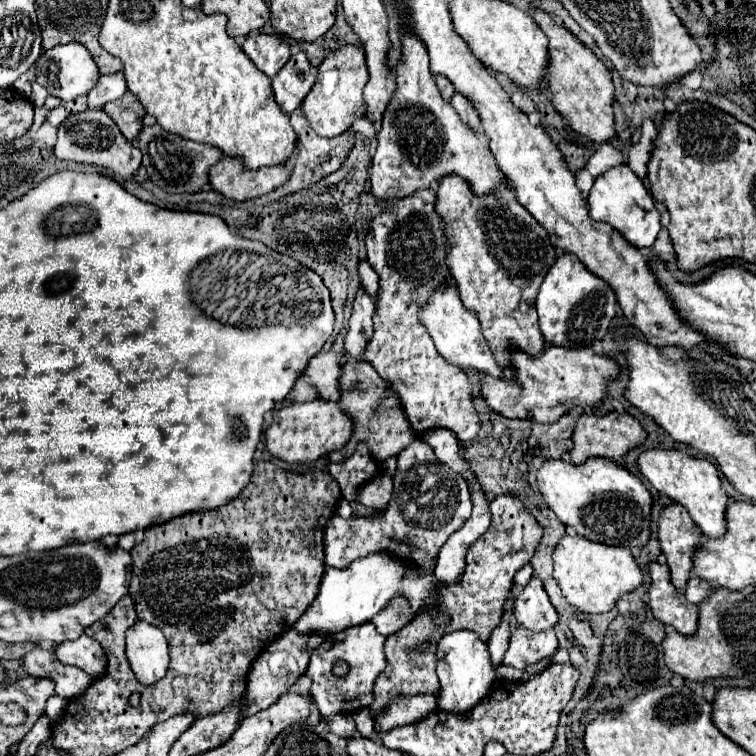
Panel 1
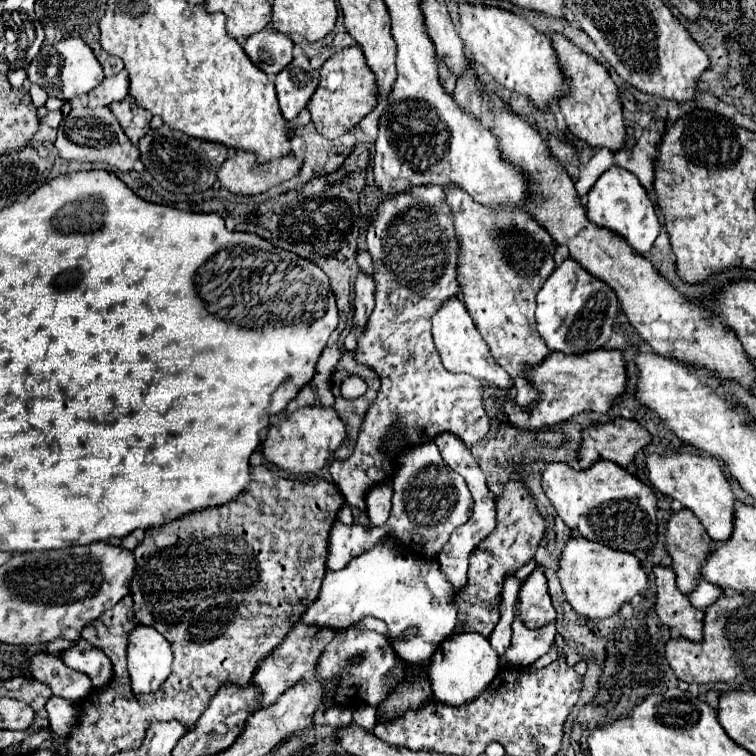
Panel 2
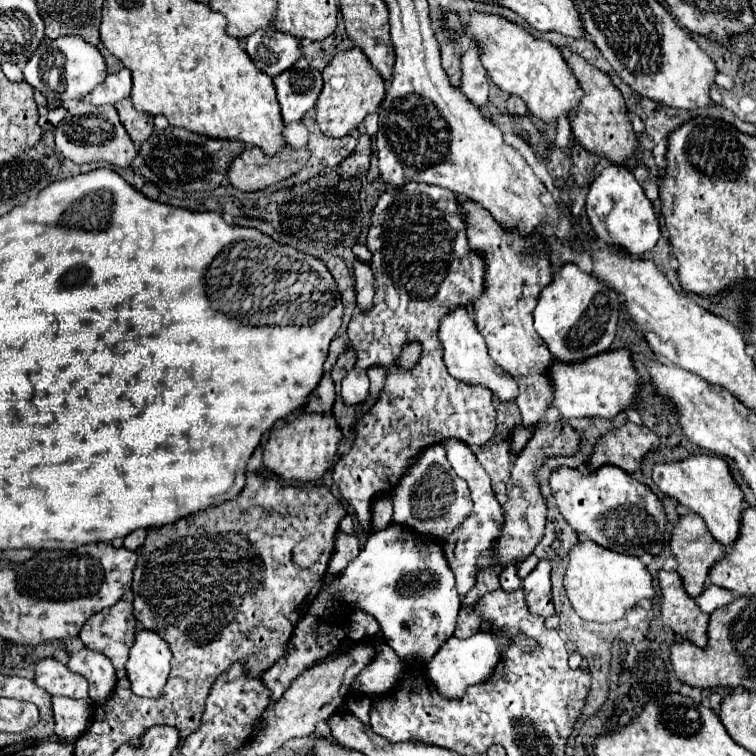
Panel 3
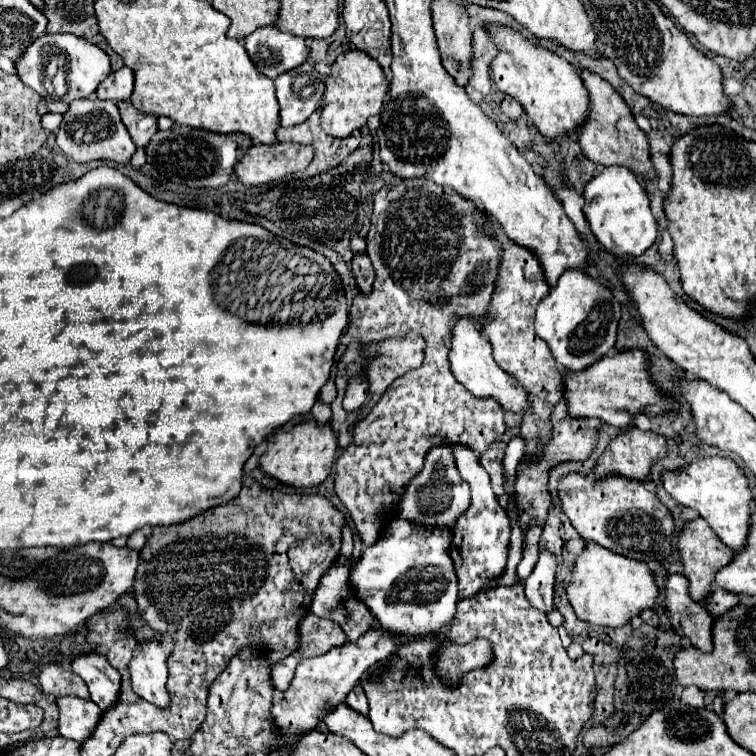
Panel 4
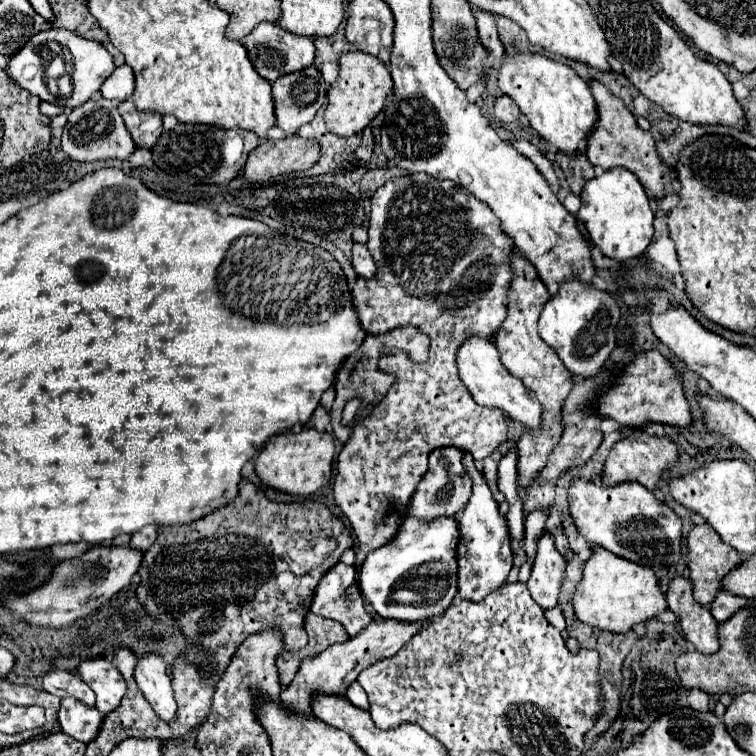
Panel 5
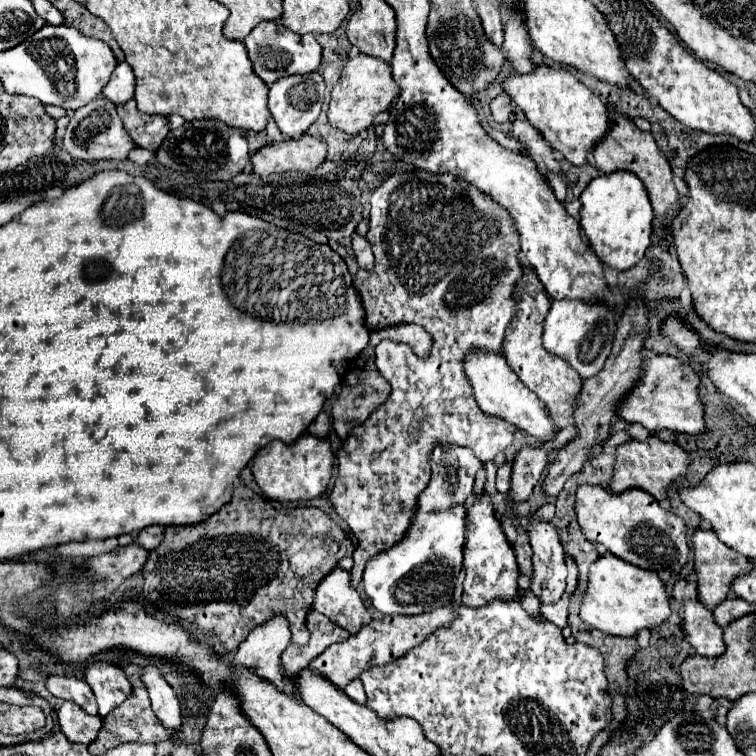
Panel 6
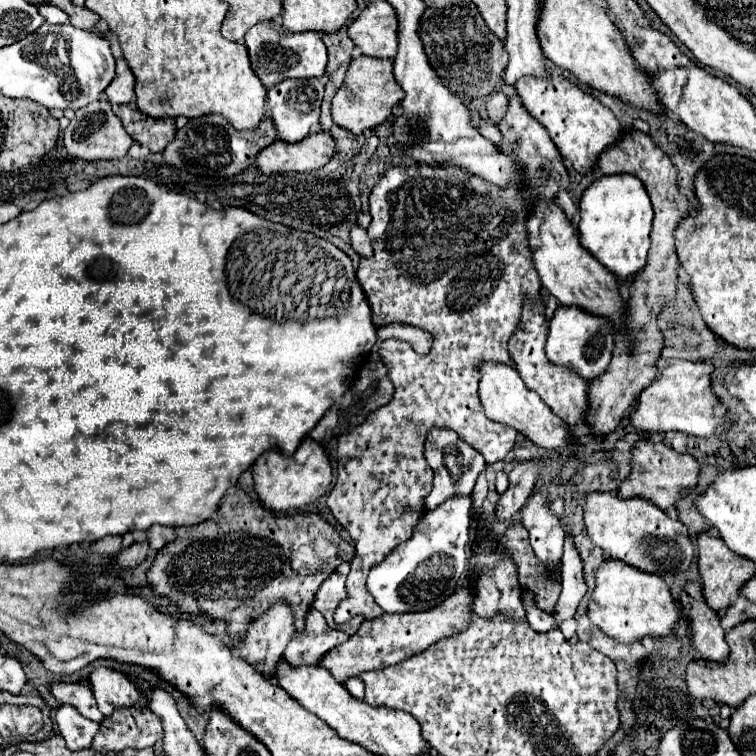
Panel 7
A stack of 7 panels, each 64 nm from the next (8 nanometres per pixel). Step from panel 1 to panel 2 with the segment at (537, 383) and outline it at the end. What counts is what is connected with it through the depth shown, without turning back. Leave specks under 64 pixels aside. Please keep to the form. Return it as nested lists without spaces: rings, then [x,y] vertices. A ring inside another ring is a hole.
[[[596,350],[580,356],[564,356],[560,352],[548,354],[548,358],[528,372],[528,378],[542,394],[542,400],[532,404],[528,410],[522,410],[514,400],[502,398],[500,404],[510,420],[520,430],[540,430],[544,424],[566,422],[582,412],[598,412],[608,414],[614,400],[626,392],[626,362],[622,358],[622,350]]]

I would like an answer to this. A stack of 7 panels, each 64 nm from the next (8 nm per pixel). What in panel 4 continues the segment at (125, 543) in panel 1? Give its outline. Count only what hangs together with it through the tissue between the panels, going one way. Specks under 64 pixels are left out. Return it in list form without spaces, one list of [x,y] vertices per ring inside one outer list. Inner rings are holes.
[[[150,526],[140,528],[138,532],[130,534],[130,538],[128,538],[128,546],[130,546],[132,550],[142,550],[144,544],[146,544],[146,540],[150,538],[150,534],[152,534],[152,528],[150,528]]]

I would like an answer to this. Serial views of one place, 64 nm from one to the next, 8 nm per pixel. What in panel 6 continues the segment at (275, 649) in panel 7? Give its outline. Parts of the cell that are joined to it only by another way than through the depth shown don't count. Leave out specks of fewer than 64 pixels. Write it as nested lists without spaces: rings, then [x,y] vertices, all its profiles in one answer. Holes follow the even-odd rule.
[[[274,614],[270,620],[256,626],[248,638],[238,646],[234,664],[244,664],[264,680],[284,688],[284,676],[280,672],[280,654],[290,644],[290,624],[282,614]]]

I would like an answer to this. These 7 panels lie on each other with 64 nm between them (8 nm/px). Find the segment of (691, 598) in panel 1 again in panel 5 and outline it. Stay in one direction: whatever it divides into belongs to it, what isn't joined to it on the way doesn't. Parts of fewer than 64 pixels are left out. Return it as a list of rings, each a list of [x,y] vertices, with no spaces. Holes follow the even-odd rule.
[[[720,592],[720,596],[716,596],[716,600],[712,602],[710,606],[710,612],[712,616],[718,620],[718,624],[726,622],[732,614],[736,614],[738,610],[742,608],[748,608],[750,606],[750,600],[744,600],[740,596],[732,596],[730,592]]]

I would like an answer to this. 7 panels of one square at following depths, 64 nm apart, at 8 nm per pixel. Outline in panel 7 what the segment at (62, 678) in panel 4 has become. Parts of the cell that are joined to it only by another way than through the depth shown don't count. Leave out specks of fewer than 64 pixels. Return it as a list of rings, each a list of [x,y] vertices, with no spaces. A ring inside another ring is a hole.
[[[60,682],[60,684],[54,684],[52,686],[52,694],[54,694],[54,698],[58,702],[74,706],[88,720],[94,720],[94,722],[102,722],[104,720],[104,714],[98,710],[90,686],[86,686],[86,684],[66,684],[66,682]]]

